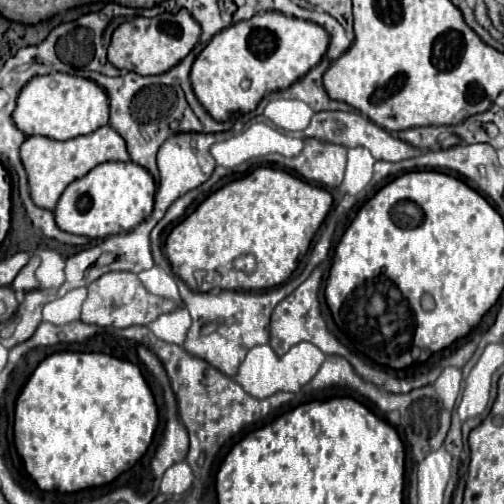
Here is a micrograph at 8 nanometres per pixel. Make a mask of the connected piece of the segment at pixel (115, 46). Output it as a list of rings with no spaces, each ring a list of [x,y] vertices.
[[[181,8],[177,14],[159,14],[155,18],[139,16],[121,24],[113,32],[107,56],[113,66],[125,72],[137,72],[141,76],[165,74],[195,48],[195,44],[199,42],[199,34],[199,24],[185,8]]]

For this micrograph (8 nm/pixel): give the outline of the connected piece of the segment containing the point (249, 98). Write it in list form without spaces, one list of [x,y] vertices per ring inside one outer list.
[[[261,12],[249,20],[235,22],[221,30],[197,56],[191,68],[191,84],[197,100],[217,122],[227,122],[233,114],[247,114],[261,98],[279,92],[301,80],[329,48],[329,34],[323,26],[289,18],[281,12]]]

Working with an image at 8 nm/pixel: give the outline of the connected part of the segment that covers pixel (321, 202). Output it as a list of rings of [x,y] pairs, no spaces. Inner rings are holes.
[[[259,166],[249,176],[233,180],[223,188],[219,188],[217,192],[213,192],[193,214],[189,214],[183,222],[179,222],[165,240],[165,254],[173,266],[173,272],[179,274],[179,278],[193,292],[267,290],[283,284],[293,274],[299,260],[307,254],[311,240],[319,230],[321,222],[325,220],[325,216],[329,214],[331,206],[333,198],[325,188],[311,186],[301,178],[291,176],[289,172],[283,170]]]

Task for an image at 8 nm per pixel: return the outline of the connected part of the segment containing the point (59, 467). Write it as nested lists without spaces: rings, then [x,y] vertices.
[[[57,352],[57,354],[51,354],[49,358],[45,358],[37,370],[31,374],[29,382],[25,384],[23,392],[19,394],[17,398],[17,404],[15,404],[15,446],[17,446],[17,452],[21,454],[23,462],[25,462],[25,470],[29,472],[29,476],[37,482],[37,486],[45,492],[79,492],[79,490],[85,490],[85,488],[97,488],[97,486],[103,486],[103,484],[109,484],[113,482],[117,476],[121,476],[123,472],[127,472],[149,448],[151,440],[153,440],[153,434],[155,434],[155,428],[159,424],[159,414],[157,414],[157,406],[155,406],[155,400],[153,400],[153,394],[141,374],[141,370],[131,364],[131,362],[123,362],[123,360],[117,360],[117,358],[111,358],[107,354],[93,354],[93,352]]]

